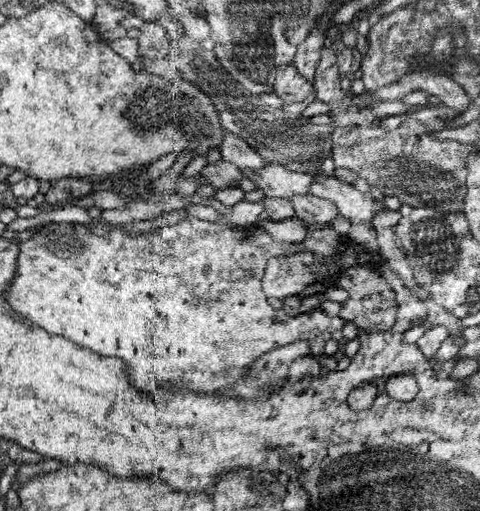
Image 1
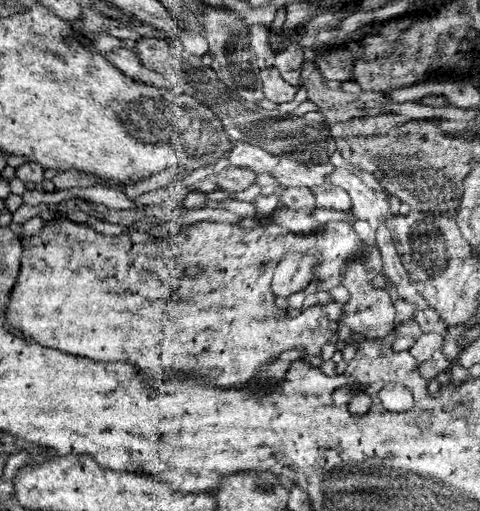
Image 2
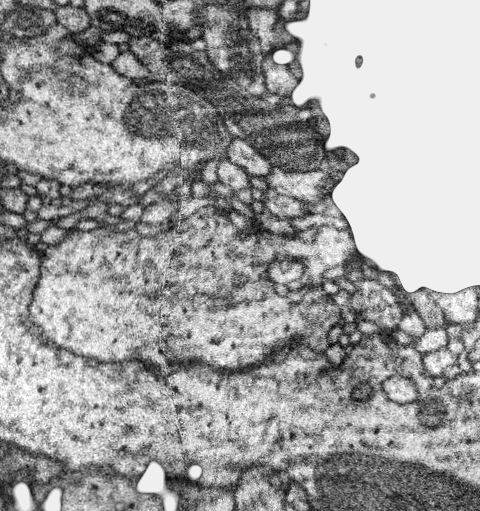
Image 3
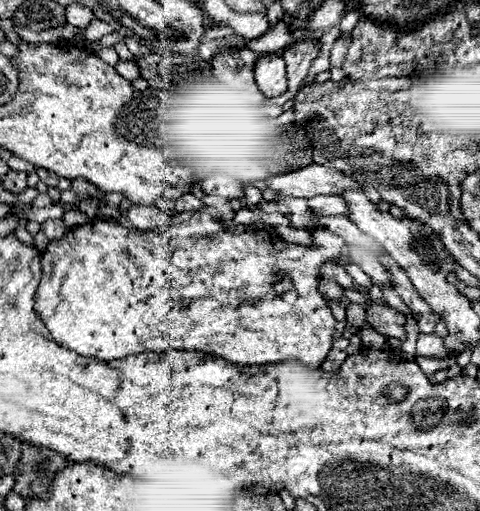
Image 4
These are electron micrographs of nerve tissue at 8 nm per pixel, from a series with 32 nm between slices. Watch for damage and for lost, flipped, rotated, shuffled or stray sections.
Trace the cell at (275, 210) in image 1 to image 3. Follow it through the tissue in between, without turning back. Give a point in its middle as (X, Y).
(280, 207)

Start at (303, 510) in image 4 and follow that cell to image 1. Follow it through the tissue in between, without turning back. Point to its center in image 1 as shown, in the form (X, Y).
(296, 504)

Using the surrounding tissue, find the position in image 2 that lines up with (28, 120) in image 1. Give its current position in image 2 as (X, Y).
(20, 110)

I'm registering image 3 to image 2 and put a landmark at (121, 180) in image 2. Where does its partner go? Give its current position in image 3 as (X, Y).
(134, 176)

